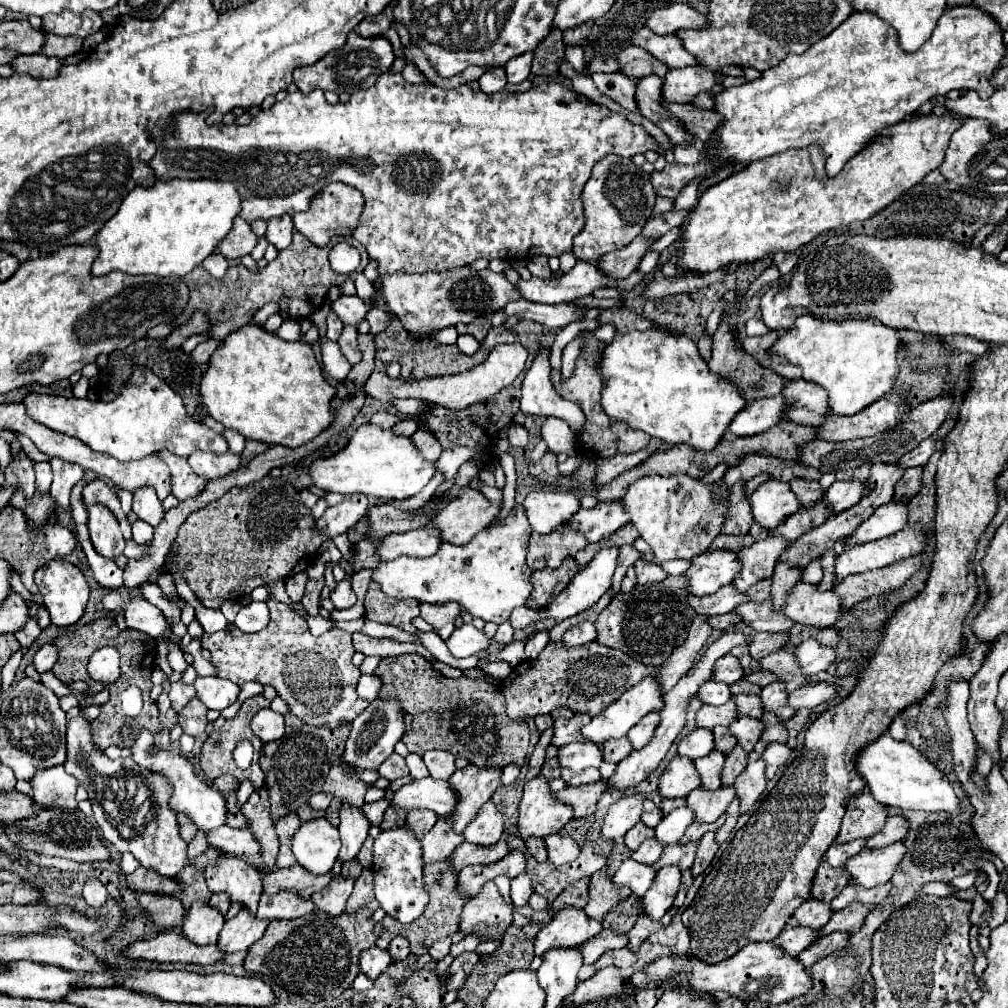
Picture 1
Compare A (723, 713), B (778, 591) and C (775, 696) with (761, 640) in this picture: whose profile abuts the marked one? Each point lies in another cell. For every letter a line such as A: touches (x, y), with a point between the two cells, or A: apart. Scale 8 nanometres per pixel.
A: apart
B: apart
C: apart

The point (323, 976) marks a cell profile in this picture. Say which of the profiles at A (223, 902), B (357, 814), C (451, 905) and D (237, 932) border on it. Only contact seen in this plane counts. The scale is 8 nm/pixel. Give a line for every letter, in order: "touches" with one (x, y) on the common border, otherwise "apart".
A: apart
B: apart
C: touches (374, 934)
D: touches (261, 937)

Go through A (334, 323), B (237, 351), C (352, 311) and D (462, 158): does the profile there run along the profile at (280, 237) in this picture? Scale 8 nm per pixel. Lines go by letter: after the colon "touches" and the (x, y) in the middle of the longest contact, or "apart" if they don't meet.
A: apart
B: apart
C: apart
D: touches (280, 215)

